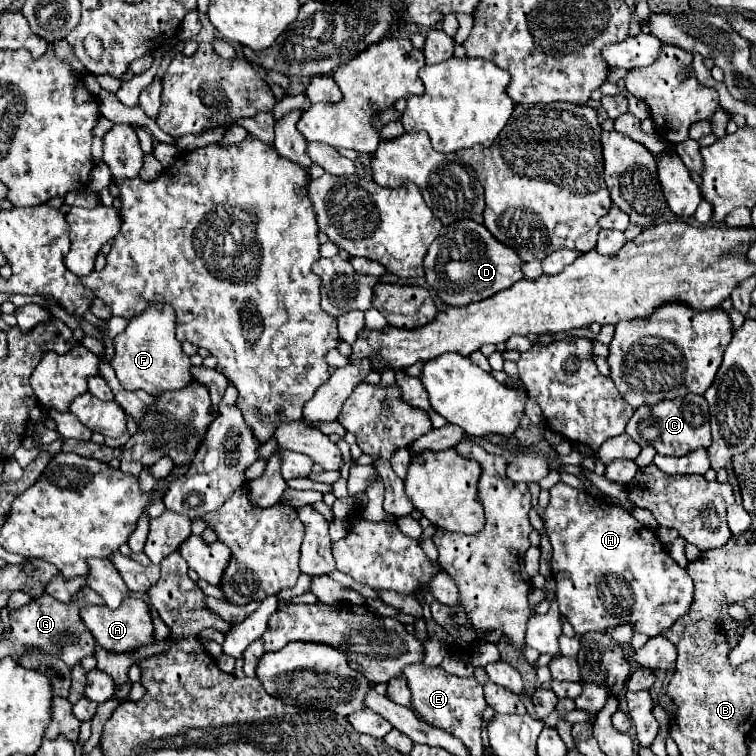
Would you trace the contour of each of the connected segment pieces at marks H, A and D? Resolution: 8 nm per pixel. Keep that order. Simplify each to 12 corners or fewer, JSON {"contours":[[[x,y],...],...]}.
{"contours":[[[555,484],[559,610],[653,638],[693,580],[627,510]],[[141,598],[117,610],[85,606],[81,618],[113,654],[155,642],[151,610]],[[483,224],[443,226],[423,262],[449,306],[513,286],[523,262]]]}

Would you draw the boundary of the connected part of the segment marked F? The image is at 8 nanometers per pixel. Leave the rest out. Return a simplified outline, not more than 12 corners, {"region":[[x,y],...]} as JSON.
{"region":[[149,306],[115,338],[125,390],[193,382],[171,306]]}

